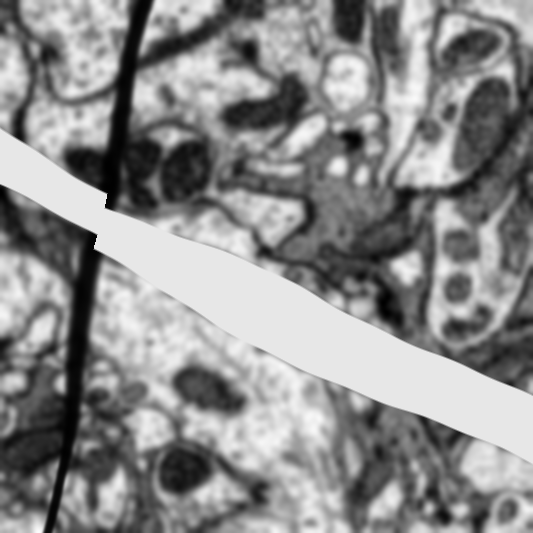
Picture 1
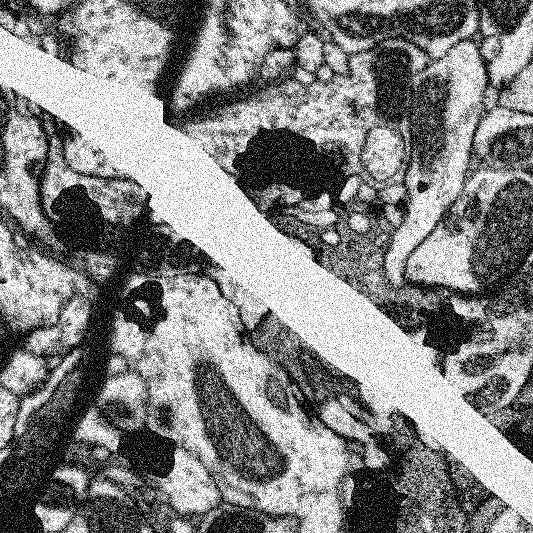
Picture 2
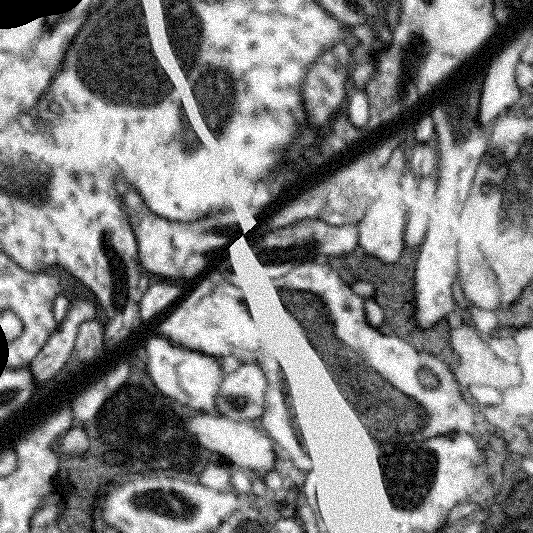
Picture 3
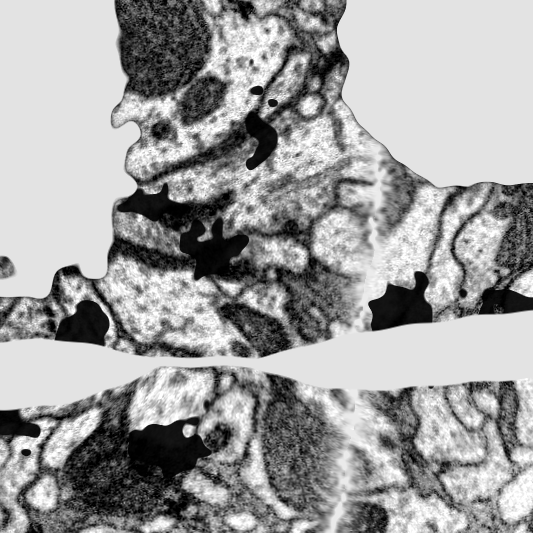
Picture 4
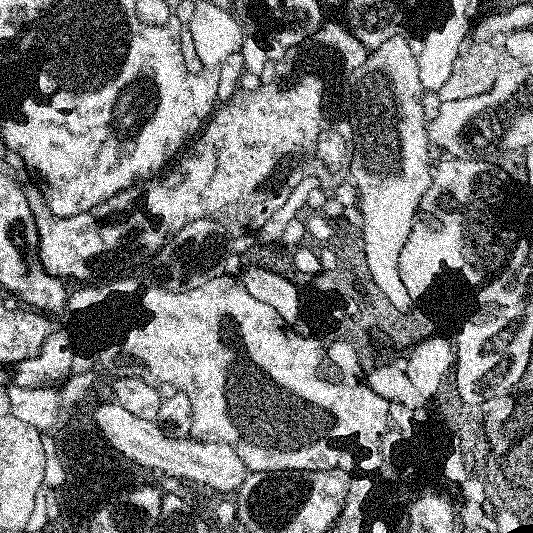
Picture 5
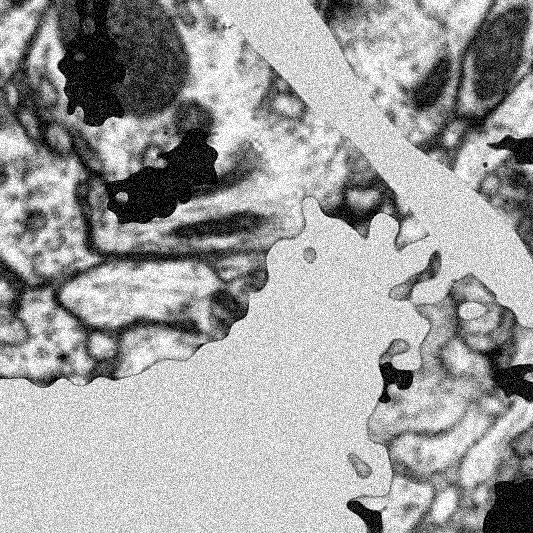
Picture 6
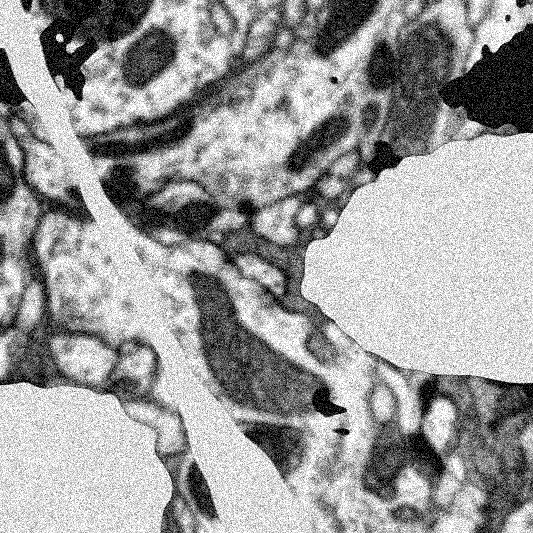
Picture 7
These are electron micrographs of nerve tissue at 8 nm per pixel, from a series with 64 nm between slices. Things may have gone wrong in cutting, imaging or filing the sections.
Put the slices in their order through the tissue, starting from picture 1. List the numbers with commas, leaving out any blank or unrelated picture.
1, 2, 5, 7, 3, 4, 6

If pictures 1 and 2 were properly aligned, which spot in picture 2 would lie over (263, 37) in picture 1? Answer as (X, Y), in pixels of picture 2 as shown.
(303, 110)

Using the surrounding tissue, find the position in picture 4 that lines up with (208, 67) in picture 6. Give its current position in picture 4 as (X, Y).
(227, 47)

